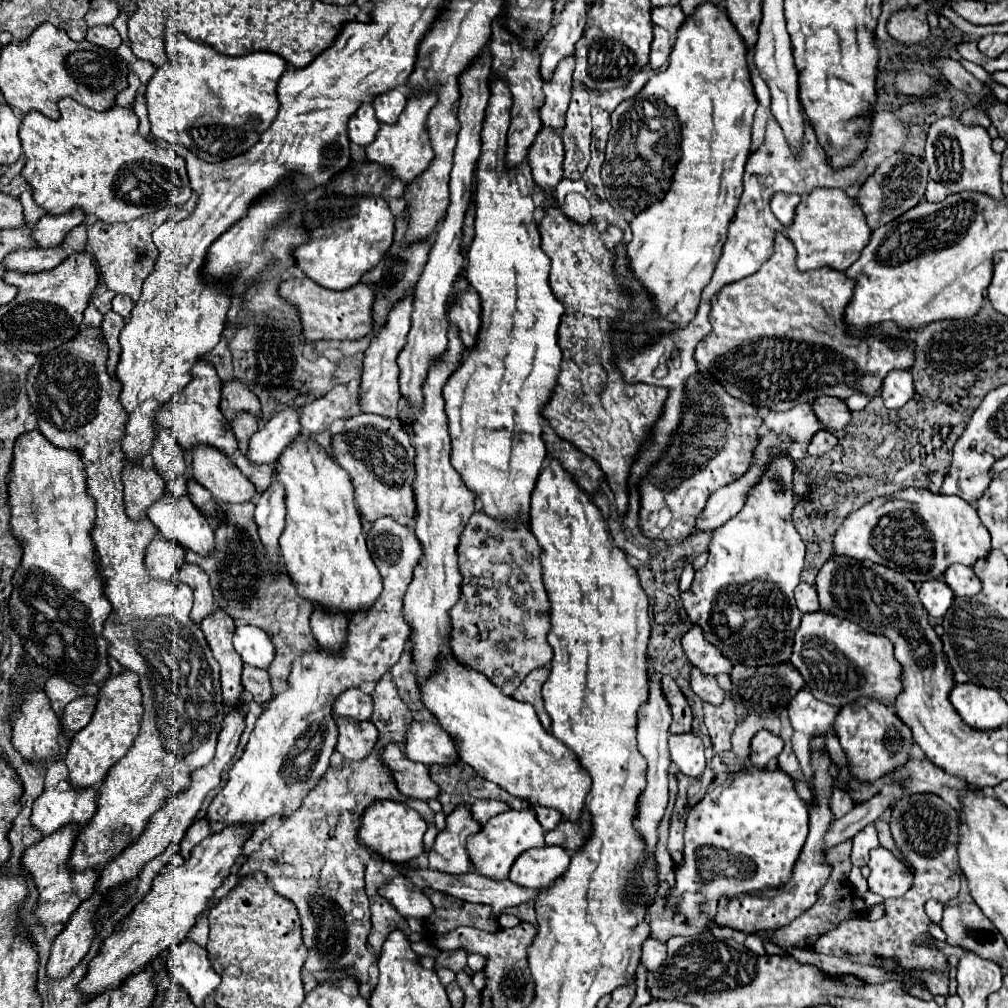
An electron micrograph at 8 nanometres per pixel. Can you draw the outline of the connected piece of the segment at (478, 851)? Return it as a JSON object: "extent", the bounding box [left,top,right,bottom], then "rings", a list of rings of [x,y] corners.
{"extent":[468,808,544,880],"rings":[[[526,808],[526,810],[508,810],[504,814],[490,818],[482,826],[482,830],[478,834],[474,834],[474,838],[470,838],[468,854],[470,854],[470,860],[474,862],[474,870],[478,874],[484,874],[494,880],[502,880],[502,878],[508,878],[508,872],[510,872],[514,860],[522,852],[526,852],[530,848],[540,848],[540,846],[544,846],[544,830],[536,822],[536,814],[530,812],[530,808]]]}

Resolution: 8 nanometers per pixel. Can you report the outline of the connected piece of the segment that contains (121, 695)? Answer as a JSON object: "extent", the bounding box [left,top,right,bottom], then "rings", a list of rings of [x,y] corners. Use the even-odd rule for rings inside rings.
{"extent":[64,670,142,788],"rings":[[[122,670],[116,676],[108,676],[100,684],[98,704],[92,714],[92,720],[86,728],[74,734],[68,754],[64,756],[64,764],[70,770],[70,782],[74,786],[86,788],[96,786],[108,774],[108,770],[128,752],[134,738],[140,732],[140,718],[142,718],[142,692],[138,688],[138,676],[130,670]]]}

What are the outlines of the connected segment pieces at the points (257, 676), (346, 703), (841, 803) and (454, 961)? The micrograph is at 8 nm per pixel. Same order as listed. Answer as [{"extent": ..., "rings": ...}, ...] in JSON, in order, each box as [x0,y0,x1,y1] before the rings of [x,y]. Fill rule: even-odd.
[{"extent":[242,666,274,704],"rings":[[[244,666],[244,670],[242,670],[242,686],[252,696],[252,700],[258,702],[258,704],[266,704],[274,696],[268,672],[258,670],[254,666]]]},{"extent":[334,688,372,720],"rings":[[[350,688],[336,698],[334,716],[346,716],[354,720],[370,720],[372,716],[372,696],[364,694],[360,688]]]},{"extent":[830,786,854,818],"rings":[[[832,786],[832,792],[830,792],[830,810],[832,810],[834,818],[842,818],[852,808],[854,808],[854,802],[850,800],[850,796],[844,794],[842,790],[838,790],[836,786]]]},{"extent":[434,950,468,972],"rings":[[[442,950],[436,958],[436,964],[434,964],[434,970],[438,968],[450,968],[452,972],[460,972],[460,970],[468,970],[466,966],[466,958],[468,954],[464,950]]]}]

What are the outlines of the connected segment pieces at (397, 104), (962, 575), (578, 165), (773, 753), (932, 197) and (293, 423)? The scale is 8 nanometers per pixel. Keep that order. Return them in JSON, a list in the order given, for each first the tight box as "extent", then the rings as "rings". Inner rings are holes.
[{"extent":[372,90,406,124],"rings":[[[388,90],[386,94],[378,94],[372,100],[372,106],[382,124],[394,124],[406,106],[406,96],[400,90]]]},{"extent":[944,564,982,598],"rings":[[[954,564],[946,570],[944,576],[946,576],[946,582],[954,590],[956,596],[968,596],[970,598],[970,596],[974,596],[982,590],[982,584],[978,582],[978,576],[968,566]]]},{"extent":[562,84,590,180],"rings":[[[574,84],[572,100],[566,110],[566,124],[562,128],[564,140],[564,176],[578,180],[590,162],[590,102],[588,90],[582,84]]]},{"extent":[670,730,808,922],"rings":[[[760,730],[752,738],[750,760],[756,768],[746,768],[732,776],[730,784],[718,794],[706,794],[688,814],[686,836],[684,836],[684,862],[676,868],[676,886],[670,890],[674,910],[686,916],[686,922],[698,914],[712,910],[720,896],[736,896],[754,890],[772,890],[788,882],[794,862],[808,836],[808,814],[806,802],[796,794],[794,780],[782,770],[762,770],[770,758],[776,758],[784,748],[784,742],[768,732]]]},{"extent":[924,180,948,202],"rings":[[[934,180],[928,182],[928,186],[926,186],[926,196],[924,196],[928,202],[942,202],[946,196],[948,196],[948,190],[946,190],[942,184],[938,184],[938,182],[934,182]]]},{"extent":[246,408,300,464],"rings":[[[286,408],[264,424],[252,438],[246,458],[252,464],[274,464],[286,444],[300,434],[300,418],[294,408]]]}]

